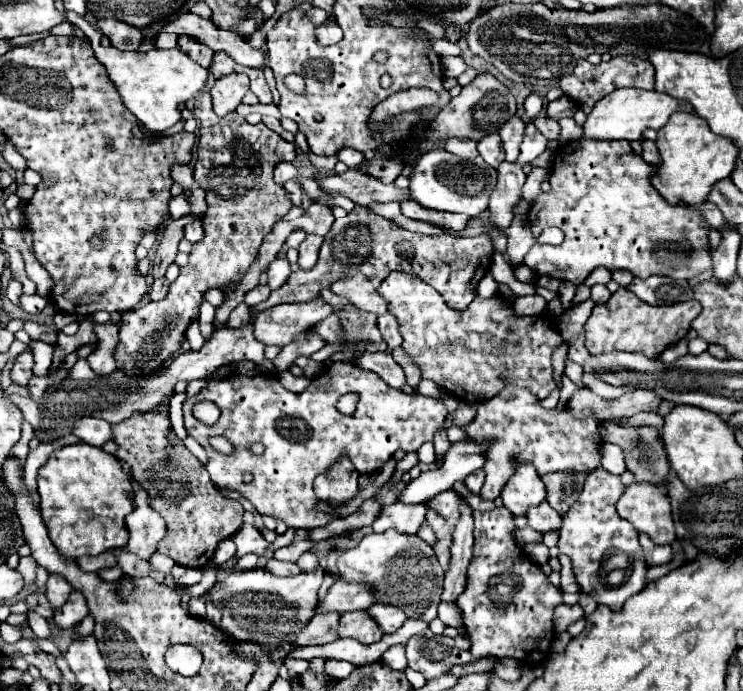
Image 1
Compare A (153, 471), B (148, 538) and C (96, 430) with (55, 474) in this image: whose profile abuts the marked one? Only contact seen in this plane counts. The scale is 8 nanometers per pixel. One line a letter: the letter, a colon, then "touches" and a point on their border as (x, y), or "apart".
A: touches (120, 461)
B: touches (130, 512)
C: touches (92, 445)

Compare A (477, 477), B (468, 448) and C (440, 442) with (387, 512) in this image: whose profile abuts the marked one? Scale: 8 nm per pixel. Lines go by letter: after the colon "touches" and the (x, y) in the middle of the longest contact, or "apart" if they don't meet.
A: apart
B: touches (410, 503)
C: apart

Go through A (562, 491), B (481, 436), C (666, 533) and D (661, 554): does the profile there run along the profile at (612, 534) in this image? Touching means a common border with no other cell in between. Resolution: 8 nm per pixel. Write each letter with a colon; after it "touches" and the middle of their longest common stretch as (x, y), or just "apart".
A: touches (578, 496)
B: touches (592, 470)
C: touches (622, 516)
D: touches (642, 550)

